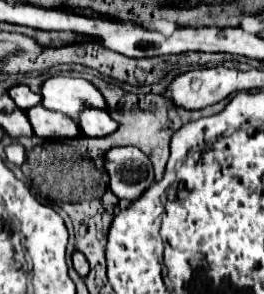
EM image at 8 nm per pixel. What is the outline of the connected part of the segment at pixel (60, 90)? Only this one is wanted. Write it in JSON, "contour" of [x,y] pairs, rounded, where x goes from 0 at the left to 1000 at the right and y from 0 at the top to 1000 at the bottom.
{"contour":[[[193,262],[155,296],[163,364],[246,384],[269,405],[299,405],[299,384],[322,371],[398,371],[398,330],[383,310],[322,276],[322,269],[269,269],[269,262]]]}

